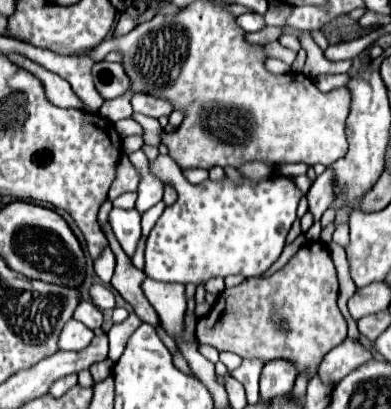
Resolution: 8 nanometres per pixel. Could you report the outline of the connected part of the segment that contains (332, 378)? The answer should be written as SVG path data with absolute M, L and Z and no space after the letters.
M345 339L341 345L331 349L323 357L323 361L319 365L319 371L317 371L317 377L325 385L335 385L347 373L351 373L353 369L357 369L359 365L363 365L371 357L373 355L361 343L353 343L351 339Z

